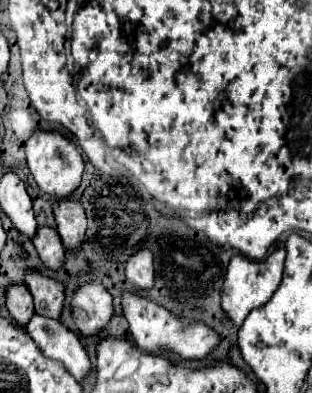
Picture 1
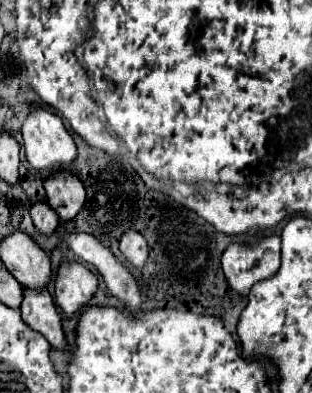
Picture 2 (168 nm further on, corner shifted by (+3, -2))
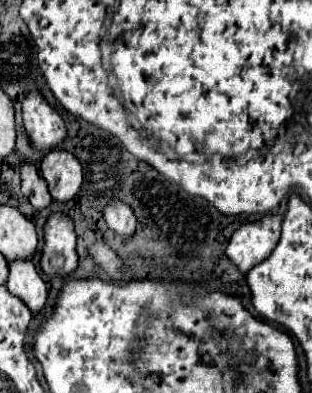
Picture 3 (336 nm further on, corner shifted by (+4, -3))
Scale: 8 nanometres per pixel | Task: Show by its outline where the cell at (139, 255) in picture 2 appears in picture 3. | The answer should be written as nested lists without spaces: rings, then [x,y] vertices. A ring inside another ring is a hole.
[[[108,201],[104,207],[104,221],[112,231],[120,235],[132,235],[136,229],[136,217],[130,205],[124,205],[122,201]]]

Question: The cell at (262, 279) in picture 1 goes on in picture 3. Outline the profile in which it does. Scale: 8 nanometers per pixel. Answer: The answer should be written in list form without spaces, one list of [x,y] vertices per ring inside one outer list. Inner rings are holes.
[[[264,215],[260,221],[244,223],[230,239],[226,255],[238,265],[242,273],[248,273],[254,265],[264,261],[280,239],[282,215]]]

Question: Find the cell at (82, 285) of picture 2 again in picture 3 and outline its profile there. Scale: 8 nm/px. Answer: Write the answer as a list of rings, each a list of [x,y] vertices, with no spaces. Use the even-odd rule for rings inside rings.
[[[50,213],[44,223],[44,247],[40,267],[44,273],[70,275],[78,265],[74,223],[64,213]]]

